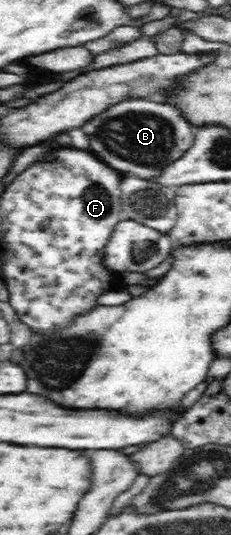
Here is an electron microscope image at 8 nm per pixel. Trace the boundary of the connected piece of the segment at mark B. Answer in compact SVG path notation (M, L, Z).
M124 100L110 106L100 116L88 120L80 130L90 138L92 152L108 166L123 175L156 180L174 160L182 158L194 144L190 124L170 108L170 104L156 104L150 100Z

